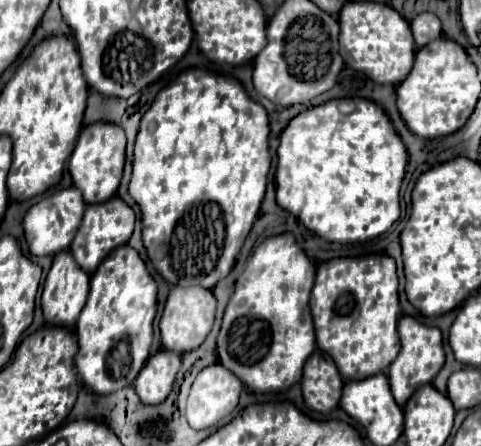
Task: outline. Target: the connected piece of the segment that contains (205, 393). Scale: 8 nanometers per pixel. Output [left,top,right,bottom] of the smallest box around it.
[186,366,242,430]

